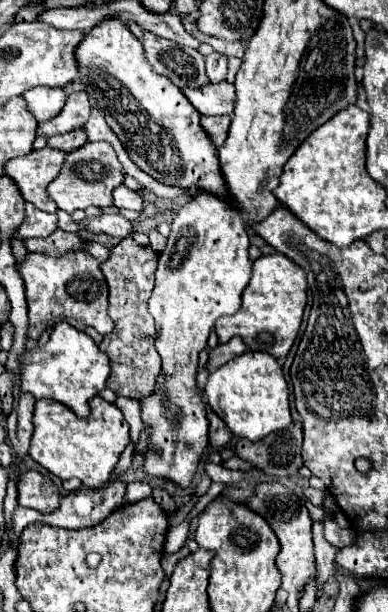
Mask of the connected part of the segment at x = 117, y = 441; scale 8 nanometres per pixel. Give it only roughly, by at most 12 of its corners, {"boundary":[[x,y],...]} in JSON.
{"boundary":[[38,400],[28,450],[62,480],[102,488],[130,442],[114,404],[88,418]]}

